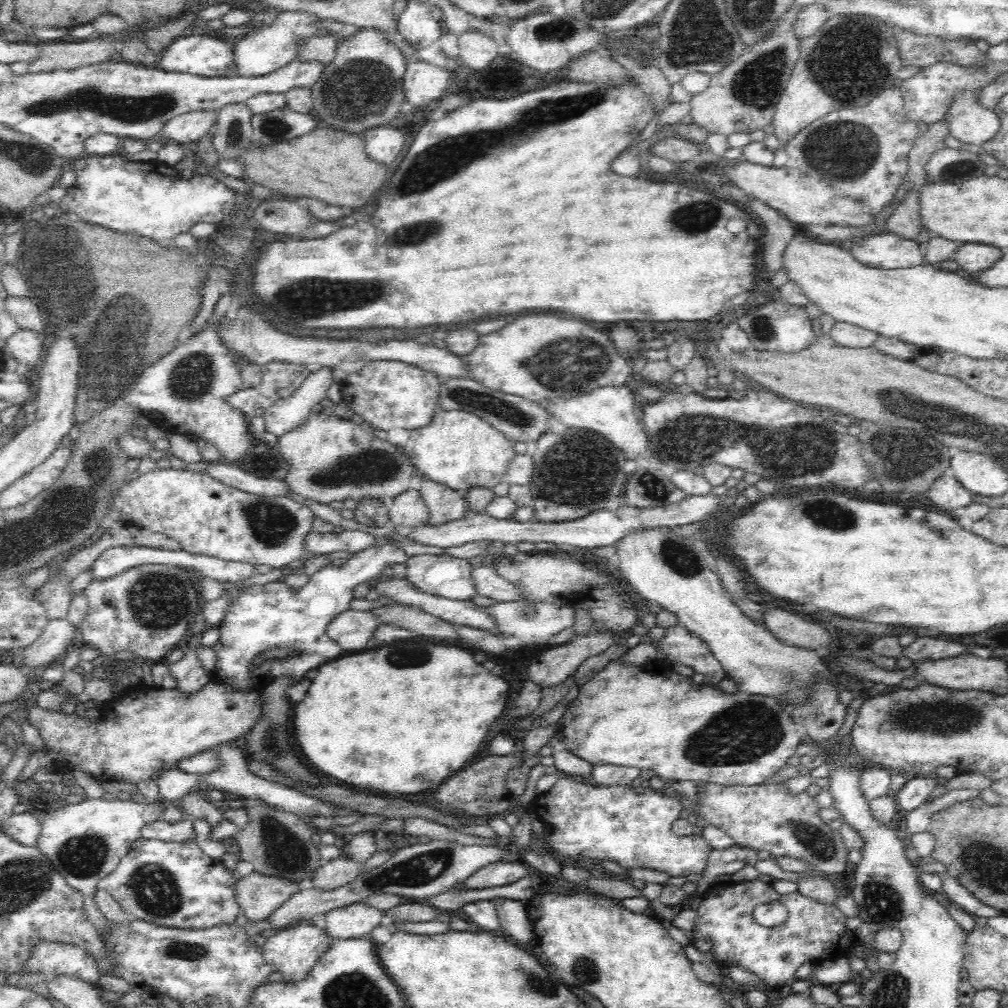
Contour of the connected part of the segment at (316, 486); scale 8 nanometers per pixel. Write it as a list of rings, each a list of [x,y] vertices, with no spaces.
[[[312,414],[300,426],[277,438],[282,456],[288,461],[286,484],[290,491],[308,500],[328,504],[334,500],[394,498],[408,490],[414,465],[402,448],[381,441],[349,419]]]

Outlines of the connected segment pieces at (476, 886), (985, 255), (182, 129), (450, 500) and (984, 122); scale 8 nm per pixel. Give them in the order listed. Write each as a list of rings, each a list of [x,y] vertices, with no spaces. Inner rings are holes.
[[[521,862],[492,863],[481,868],[464,882],[463,890],[484,890],[514,884],[528,875],[527,866]]]
[[[964,243],[957,247],[956,252],[949,260],[954,260],[959,264],[962,272],[970,274],[979,274],[990,268],[1002,258],[1002,251],[995,246],[983,245],[980,243]]]
[[[196,111],[171,118],[162,124],[155,140],[163,143],[174,142],[180,145],[204,140],[206,132],[217,120],[216,113],[213,111]]]
[[[422,478],[418,490],[420,497],[428,507],[427,526],[437,527],[466,517],[466,500],[463,490],[452,490],[432,480]]]
[[[968,91],[963,95],[958,95],[947,110],[945,121],[950,126],[950,135],[952,137],[960,140],[962,144],[976,144],[981,147],[985,142],[996,138],[996,134],[1000,132],[1001,124],[995,111],[982,107],[974,99],[978,93],[978,91]]]

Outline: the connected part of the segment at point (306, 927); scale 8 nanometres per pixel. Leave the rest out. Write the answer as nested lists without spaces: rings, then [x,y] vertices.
[[[306,922],[268,933],[265,941],[261,949],[262,959],[272,966],[274,971],[280,972],[282,980],[288,983],[304,980],[310,974],[312,966],[326,953],[330,944],[330,938],[324,930]]]

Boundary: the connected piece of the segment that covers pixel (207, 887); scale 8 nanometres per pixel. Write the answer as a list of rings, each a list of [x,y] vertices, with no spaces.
[[[136,840],[128,854],[120,860],[116,870],[100,881],[97,889],[110,893],[120,908],[130,918],[154,923],[163,927],[194,930],[234,923],[238,916],[238,903],[234,899],[235,879],[222,860],[206,856],[194,840],[186,842],[161,842],[160,840]]]

